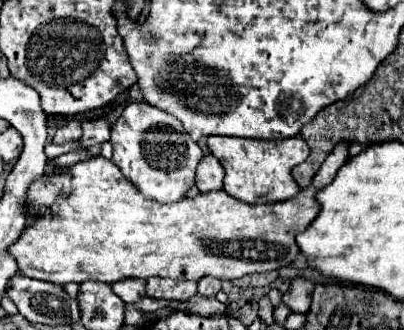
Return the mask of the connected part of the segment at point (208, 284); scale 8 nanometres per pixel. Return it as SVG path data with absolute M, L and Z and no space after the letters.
M200 278L198 280L198 294L202 296L216 296L222 290L222 282L218 278Z

